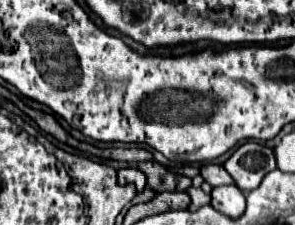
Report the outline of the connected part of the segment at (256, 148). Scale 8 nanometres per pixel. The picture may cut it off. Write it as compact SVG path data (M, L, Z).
M245 142L229 156L223 168L231 174L237 188L247 194L263 180L265 174L269 174L277 166L271 148L257 142Z

